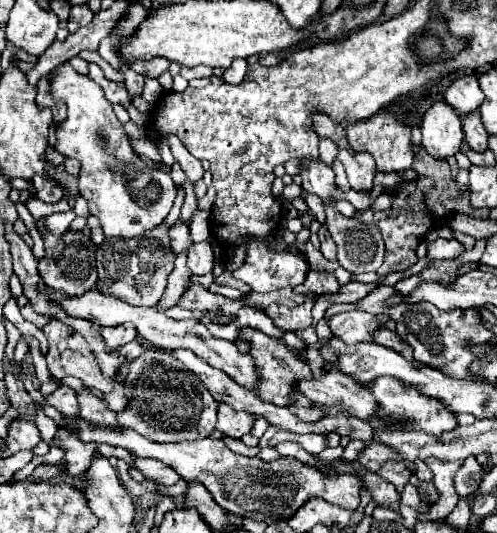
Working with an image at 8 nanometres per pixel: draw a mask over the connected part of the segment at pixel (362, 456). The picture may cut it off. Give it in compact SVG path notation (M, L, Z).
M366 444L362 450L360 450L360 454L358 454L358 464L362 466L362 468L366 468L366 470L372 470L372 472L376 472L380 466L382 466L382 462L386 462L386 460L402 460L402 456L400 454L394 454L394 450L390 450L388 446L378 446L378 444Z

